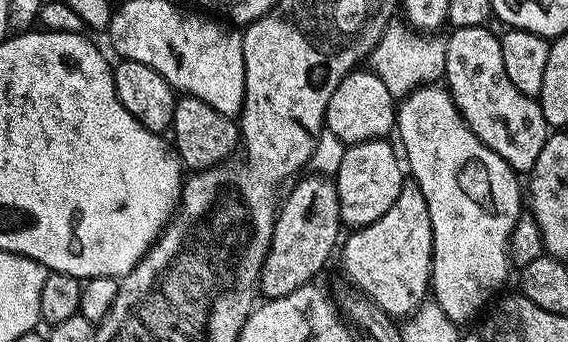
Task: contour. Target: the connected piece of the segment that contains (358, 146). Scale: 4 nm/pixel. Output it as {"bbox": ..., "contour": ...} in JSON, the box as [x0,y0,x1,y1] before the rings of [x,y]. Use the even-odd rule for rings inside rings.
{"bbox":[336,139,404,230],"contour":[[[379,139],[356,143],[344,149],[343,159],[336,174],[343,226],[351,230],[363,229],[366,225],[376,223],[380,215],[384,215],[388,207],[396,203],[404,184],[404,165],[396,149],[394,154],[390,143],[389,140]]]}

